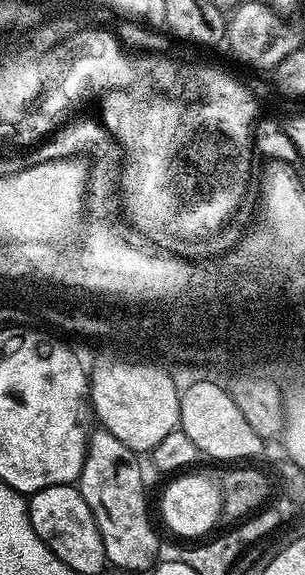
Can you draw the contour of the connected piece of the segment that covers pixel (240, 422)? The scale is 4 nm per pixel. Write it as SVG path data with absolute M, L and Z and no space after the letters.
M193 381L188 385L188 388L183 388L180 397L179 430L194 441L197 452L212 459L236 459L232 461L252 461L252 458L260 457L264 441L251 429L250 422L242 417L242 409L232 406L216 387Z

